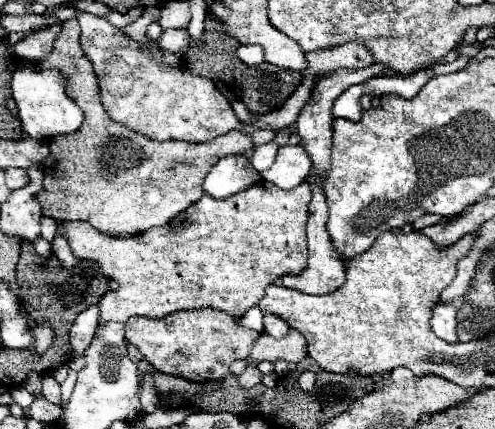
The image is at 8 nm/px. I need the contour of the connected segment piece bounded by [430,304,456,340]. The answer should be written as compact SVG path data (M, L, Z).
M438 304L434 308L434 314L430 318L432 330L438 334L438 338L448 340L448 310L456 310L452 304Z

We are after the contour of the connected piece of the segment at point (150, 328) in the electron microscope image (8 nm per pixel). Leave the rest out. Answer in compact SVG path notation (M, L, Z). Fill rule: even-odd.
M214 308L180 310L166 318L142 318L134 316L126 322L126 338L134 344L144 358L164 374L180 376L192 382L206 382L226 378L230 364L240 358L248 358L260 332L238 326L238 318Z

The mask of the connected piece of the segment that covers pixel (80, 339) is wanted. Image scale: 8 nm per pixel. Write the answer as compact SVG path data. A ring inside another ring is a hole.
M90 306L82 314L78 314L78 318L70 330L70 344L72 344L74 356L82 356L84 350L88 348L88 344L94 336L94 330L98 326L98 318L100 318L98 306Z

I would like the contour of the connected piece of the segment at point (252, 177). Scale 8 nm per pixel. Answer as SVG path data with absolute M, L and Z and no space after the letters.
M226 156L208 172L204 192L214 198L228 198L256 184L260 174L252 168L246 156Z

